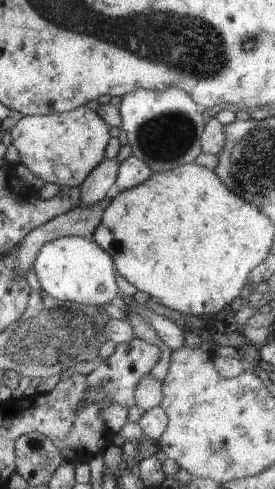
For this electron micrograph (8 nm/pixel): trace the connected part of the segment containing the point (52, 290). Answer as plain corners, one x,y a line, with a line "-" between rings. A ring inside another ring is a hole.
63,236
47,242
37,254
35,273
42,290
62,302
103,306
117,297
116,267
112,257
94,240

